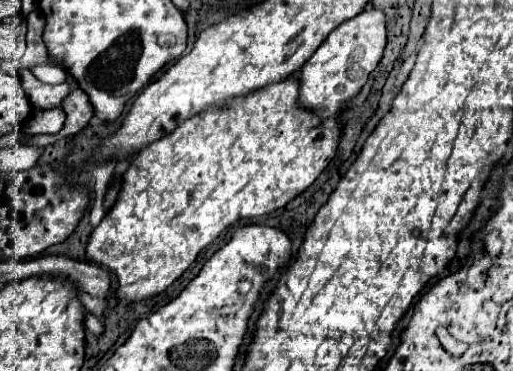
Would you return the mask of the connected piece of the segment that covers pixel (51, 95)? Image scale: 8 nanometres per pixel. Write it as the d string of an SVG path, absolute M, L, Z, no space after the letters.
M21 68L21 80L23 80L23 88L31 100L31 104L39 110L53 110L59 108L61 102L65 100L65 96L73 90L73 84L63 82L57 86L49 86L39 82L29 68Z

